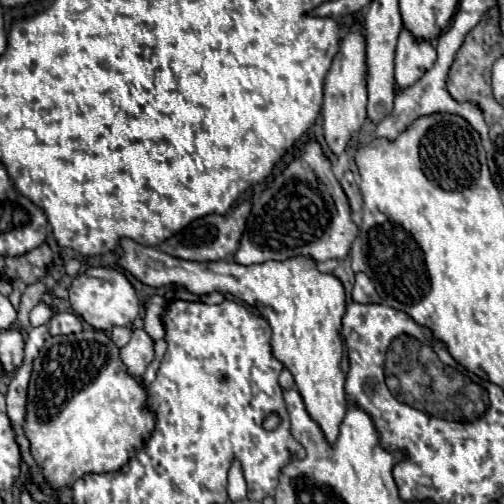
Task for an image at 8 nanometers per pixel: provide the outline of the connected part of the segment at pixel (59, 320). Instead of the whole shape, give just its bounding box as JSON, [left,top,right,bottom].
[49,312,83,336]

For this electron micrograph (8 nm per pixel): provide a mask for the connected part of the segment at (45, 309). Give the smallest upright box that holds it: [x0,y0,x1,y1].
[29,304,53,328]

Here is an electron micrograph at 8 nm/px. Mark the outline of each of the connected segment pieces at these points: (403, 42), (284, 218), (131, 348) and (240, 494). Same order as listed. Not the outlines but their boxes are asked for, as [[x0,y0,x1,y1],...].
[[395,32,437,88],[233,140,357,266],[121,328,155,376],[229,460,247,502]]

